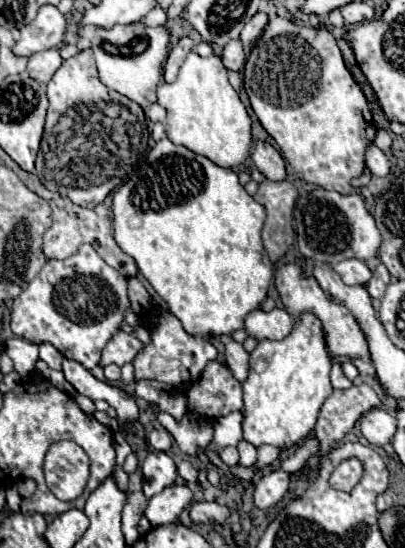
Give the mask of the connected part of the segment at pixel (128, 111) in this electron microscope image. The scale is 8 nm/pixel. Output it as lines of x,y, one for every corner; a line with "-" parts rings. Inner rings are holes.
91,49
79,51
75,57
63,61
63,65
55,71
51,81
47,83
47,99
49,99
49,109
47,109
45,133
35,161
37,177
49,191
53,191
53,185
59,187
75,205
95,207
103,203
103,199
125,181
135,161
139,161
147,153
149,131
143,109
135,101
123,95
119,101
119,95
99,81

